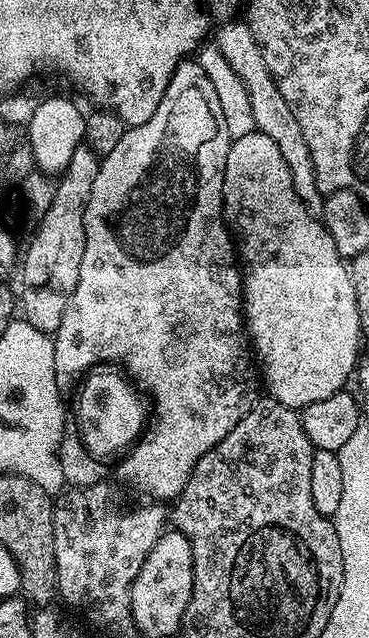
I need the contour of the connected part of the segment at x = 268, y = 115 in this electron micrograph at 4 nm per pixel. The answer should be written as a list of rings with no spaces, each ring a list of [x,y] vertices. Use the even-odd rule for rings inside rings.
[[[228,20],[224,26],[215,31],[214,44],[226,56],[230,68],[238,72],[238,80],[246,84],[246,96],[250,96],[250,108],[254,111],[254,124],[256,130],[270,136],[286,165],[290,170],[290,177],[294,184],[294,190],[312,212],[323,211],[325,195],[320,193],[318,180],[314,172],[314,160],[310,160],[310,148],[306,148],[306,136],[302,136],[302,128],[294,112],[290,112],[290,104],[286,104],[286,96],[278,92],[278,84],[270,76],[270,68],[266,68],[266,60],[262,60],[262,52],[256,43],[254,32],[250,32],[247,21]]]

